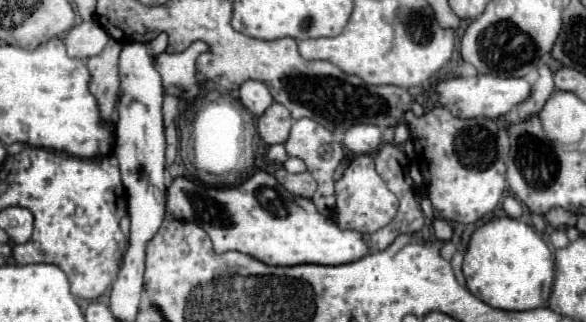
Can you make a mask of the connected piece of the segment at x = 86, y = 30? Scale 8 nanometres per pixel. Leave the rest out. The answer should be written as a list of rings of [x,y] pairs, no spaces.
[[[83,21],[65,35],[67,55],[77,59],[89,59],[99,55],[107,41],[109,41],[107,31],[103,31],[103,27],[95,21]]]

